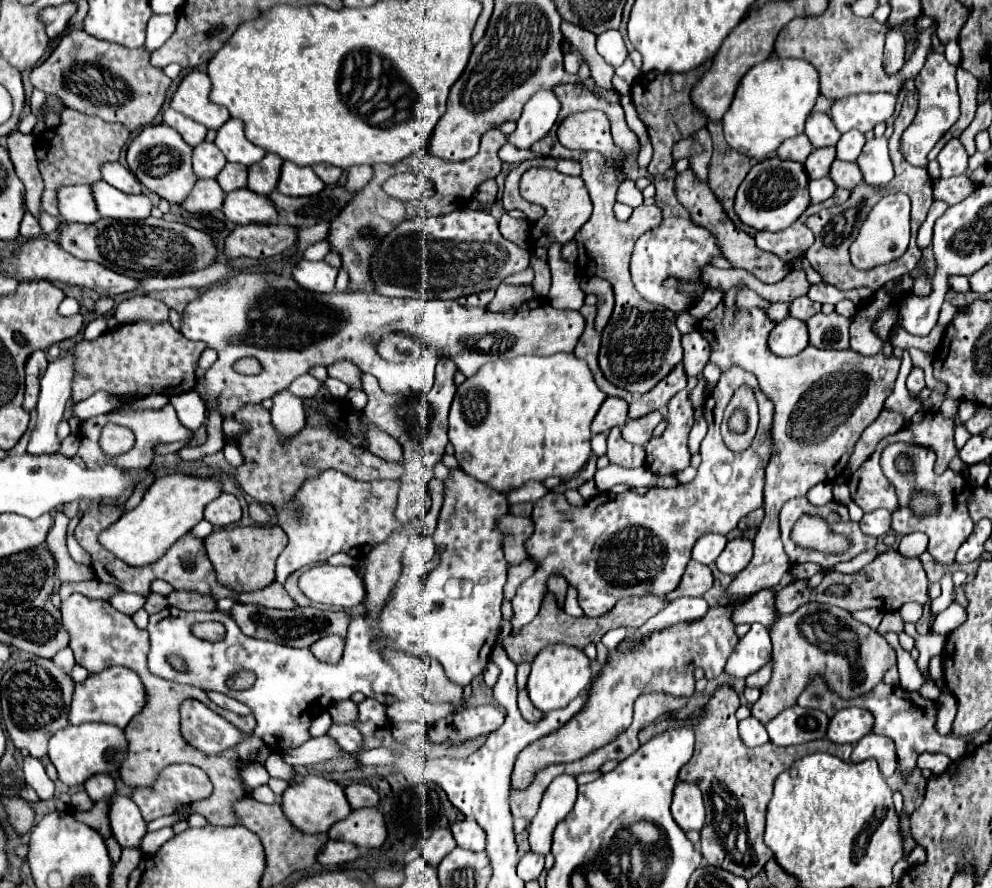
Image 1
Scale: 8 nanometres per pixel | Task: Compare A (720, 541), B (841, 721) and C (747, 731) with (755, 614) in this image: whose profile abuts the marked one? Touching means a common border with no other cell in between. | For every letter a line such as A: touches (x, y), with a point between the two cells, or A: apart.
A: apart
B: apart
C: apart

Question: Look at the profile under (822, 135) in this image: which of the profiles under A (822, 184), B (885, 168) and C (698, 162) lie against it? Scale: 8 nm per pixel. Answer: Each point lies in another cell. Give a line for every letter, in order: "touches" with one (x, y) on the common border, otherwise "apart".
A: apart
B: apart
C: apart

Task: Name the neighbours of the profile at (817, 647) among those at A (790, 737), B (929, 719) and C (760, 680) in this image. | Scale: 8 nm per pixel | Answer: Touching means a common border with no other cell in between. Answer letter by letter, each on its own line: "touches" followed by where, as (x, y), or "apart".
A: touches (780, 712)
B: touches (872, 688)
C: touches (771, 676)

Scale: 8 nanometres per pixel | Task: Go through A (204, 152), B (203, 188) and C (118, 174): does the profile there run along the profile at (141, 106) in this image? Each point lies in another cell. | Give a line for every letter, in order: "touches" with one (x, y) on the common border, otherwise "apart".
A: apart
B: apart
C: apart

